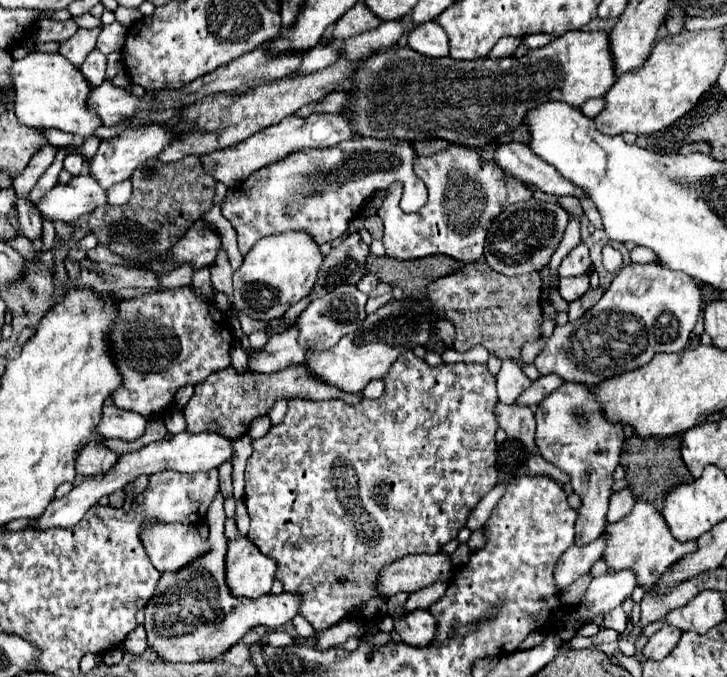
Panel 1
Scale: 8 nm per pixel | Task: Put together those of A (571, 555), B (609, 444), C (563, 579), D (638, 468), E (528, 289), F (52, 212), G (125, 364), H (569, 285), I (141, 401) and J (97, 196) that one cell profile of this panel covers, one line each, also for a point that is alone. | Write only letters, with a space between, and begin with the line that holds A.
A C
B
D
E
F J
G I
H

